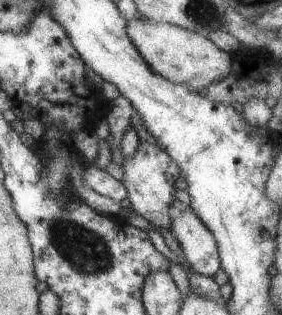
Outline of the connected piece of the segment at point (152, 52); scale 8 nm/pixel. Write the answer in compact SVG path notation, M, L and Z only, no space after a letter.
M141 17L126 20L126 32L135 49L156 74L194 92L227 77L232 70L233 54L221 51L209 38L197 32L168 23L143 21Z

